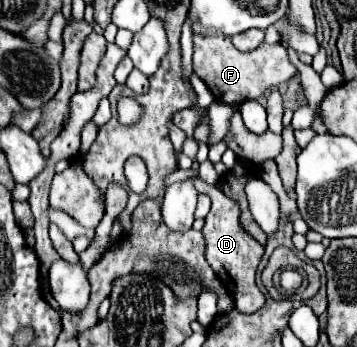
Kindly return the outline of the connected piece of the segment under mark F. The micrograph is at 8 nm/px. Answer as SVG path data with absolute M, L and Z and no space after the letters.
M194 36L194 72L206 82L206 86L214 94L214 100L222 104L242 104L244 100L262 96L276 84L288 82L296 74L296 68L290 64L288 52L280 42L262 44L252 52L240 52L226 36Z

